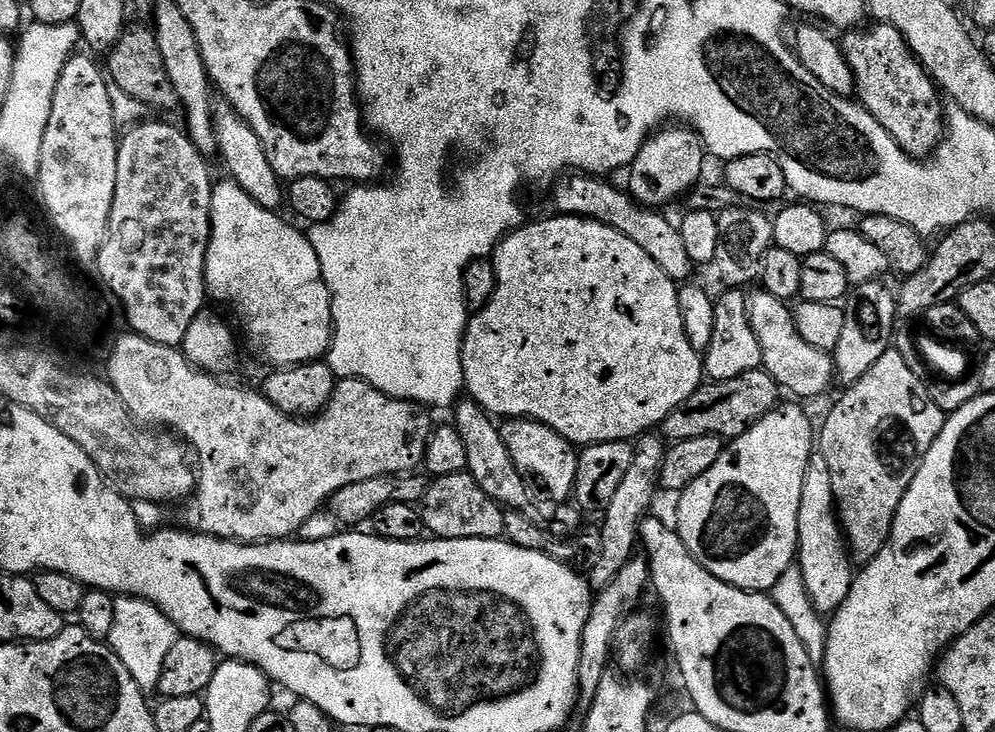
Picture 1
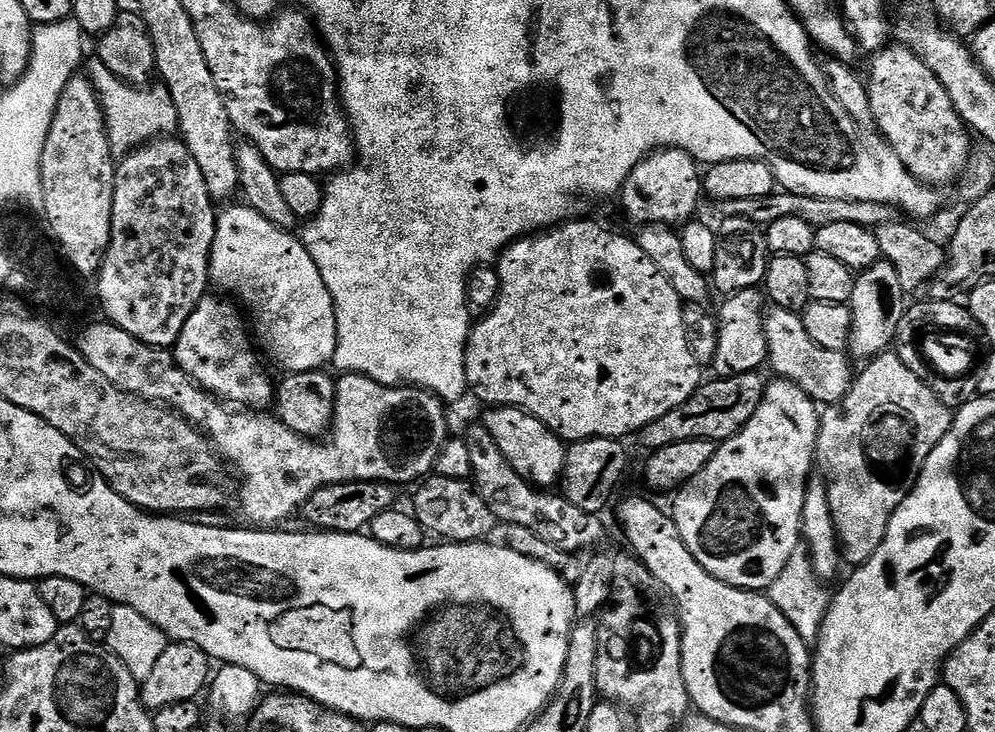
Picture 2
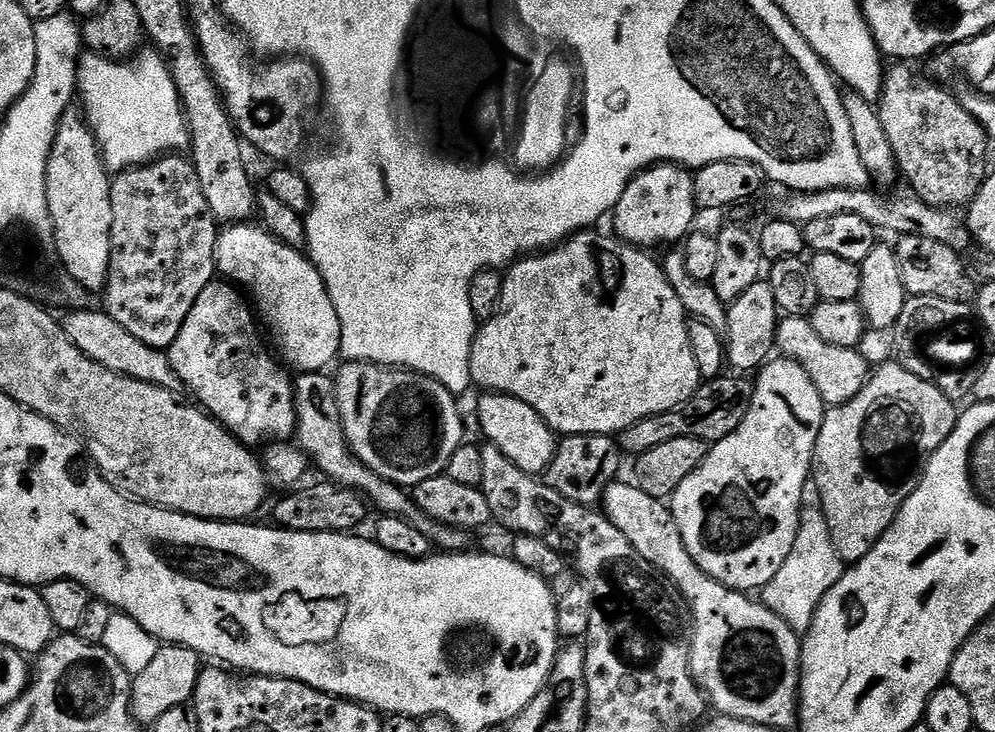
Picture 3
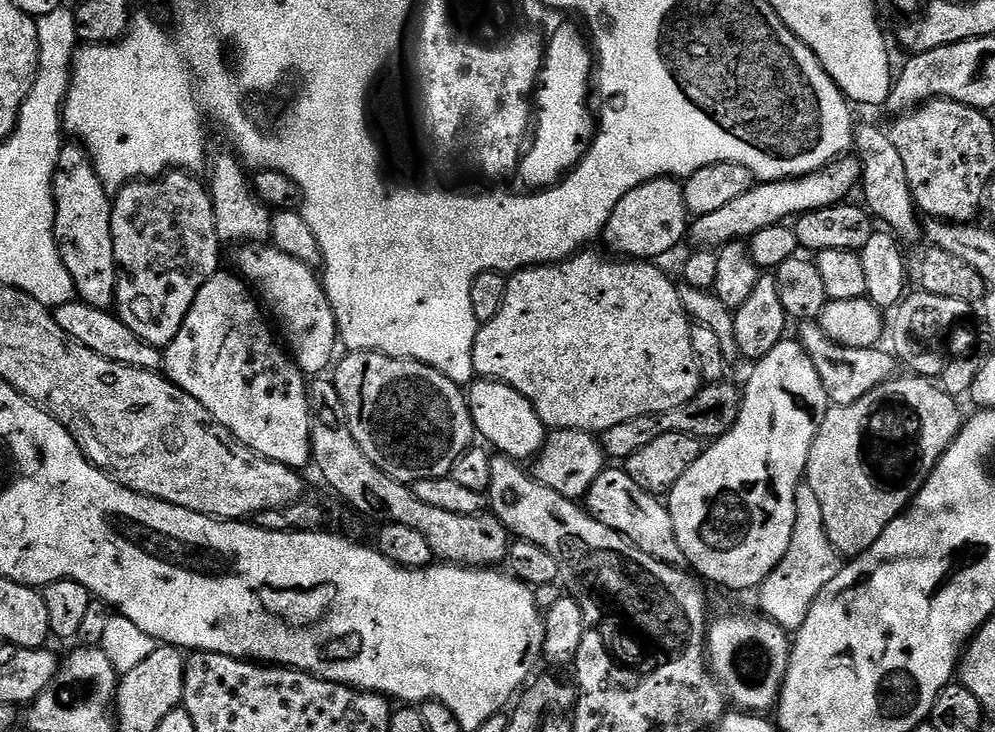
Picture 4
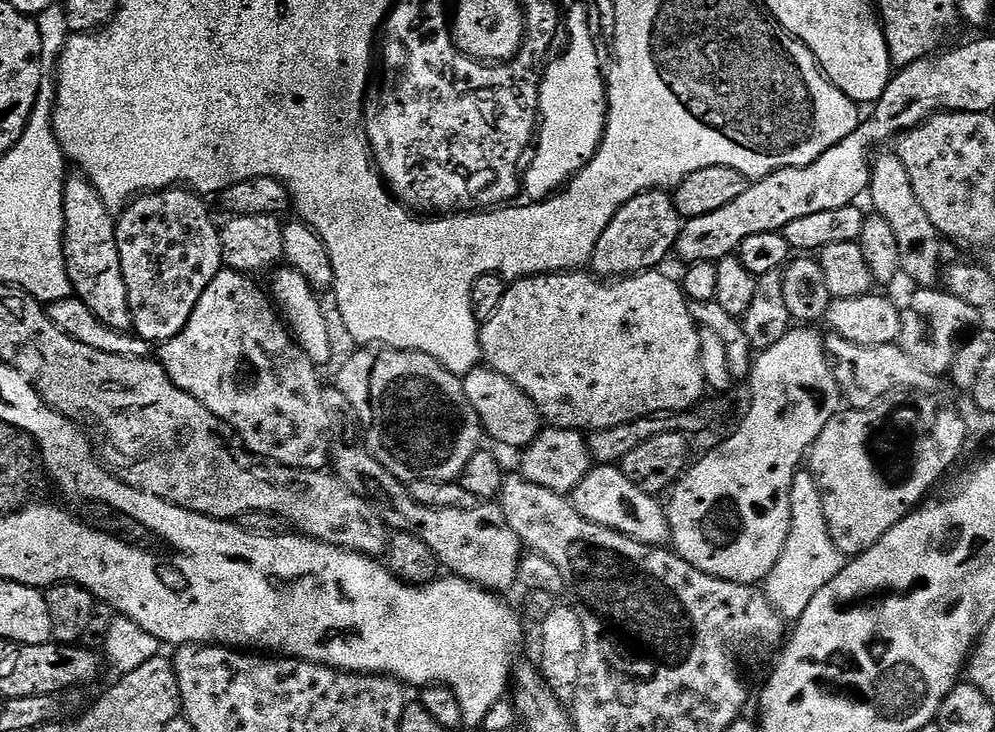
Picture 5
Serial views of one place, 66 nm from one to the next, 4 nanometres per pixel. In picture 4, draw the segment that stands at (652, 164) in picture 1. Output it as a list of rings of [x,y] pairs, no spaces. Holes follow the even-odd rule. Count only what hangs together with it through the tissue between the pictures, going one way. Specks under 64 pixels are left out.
[[[663,176],[639,184],[622,198],[622,202],[618,202],[618,206],[614,206],[602,233],[602,240],[608,243],[607,251],[617,257],[656,262],[659,256],[674,251],[686,240],[689,232],[690,217],[686,210],[683,183],[679,179]]]

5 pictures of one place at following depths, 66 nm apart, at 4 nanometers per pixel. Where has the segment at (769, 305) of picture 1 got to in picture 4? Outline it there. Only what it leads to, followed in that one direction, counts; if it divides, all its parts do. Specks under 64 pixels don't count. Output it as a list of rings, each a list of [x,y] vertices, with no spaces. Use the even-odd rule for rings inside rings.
[[[805,320],[799,325],[798,339],[806,354],[814,362],[818,374],[822,378],[822,386],[826,386],[829,401],[835,406],[850,406],[870,390],[882,386],[887,380],[893,379],[898,372],[898,361],[891,351],[883,347],[874,348],[843,348],[833,344],[815,320]],[[884,351],[884,352],[883,352]],[[897,368],[897,369],[896,369]]]

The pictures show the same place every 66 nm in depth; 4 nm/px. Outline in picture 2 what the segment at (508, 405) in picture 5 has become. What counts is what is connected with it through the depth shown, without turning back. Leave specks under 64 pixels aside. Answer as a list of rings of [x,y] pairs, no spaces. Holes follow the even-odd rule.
[[[489,407],[482,417],[486,430],[490,430],[490,438],[506,454],[510,466],[518,470],[521,478],[541,490],[552,490],[560,483],[566,462],[566,444],[555,432],[549,430],[538,418],[534,418],[523,408]]]

